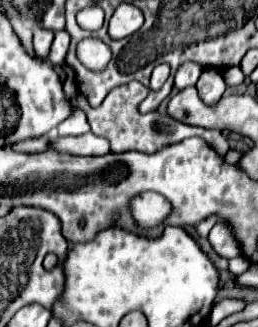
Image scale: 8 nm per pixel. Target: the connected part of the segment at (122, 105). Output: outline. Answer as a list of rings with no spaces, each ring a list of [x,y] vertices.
[[[129,82],[123,84],[119,88],[113,88],[109,92],[109,96],[103,100],[101,106],[91,108],[91,104],[85,100],[85,96],[81,96],[81,92],[75,90],[71,102],[81,108],[91,124],[91,132],[107,138],[111,142],[113,152],[129,152],[129,150],[139,150],[139,152],[155,152],[165,144],[177,144],[189,136],[201,136],[205,138],[211,146],[215,146],[221,154],[229,152],[229,142],[227,138],[219,132],[219,130],[207,130],[207,128],[195,128],[195,126],[187,126],[181,124],[161,112],[149,112],[149,114],[141,114],[139,112],[139,102],[143,100],[143,84],[139,82]]]

